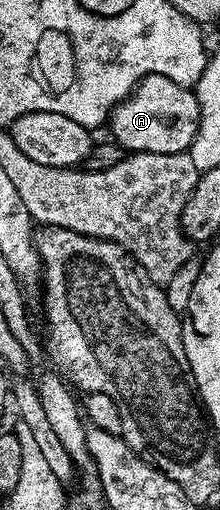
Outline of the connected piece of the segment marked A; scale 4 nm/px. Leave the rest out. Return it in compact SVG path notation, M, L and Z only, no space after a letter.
M150 73L141 79L133 92L124 101L114 107L108 119L111 139L121 145L126 152L172 154L185 152L189 149L196 132L199 131L200 106L197 95L186 86L178 85L175 81L159 73Z

